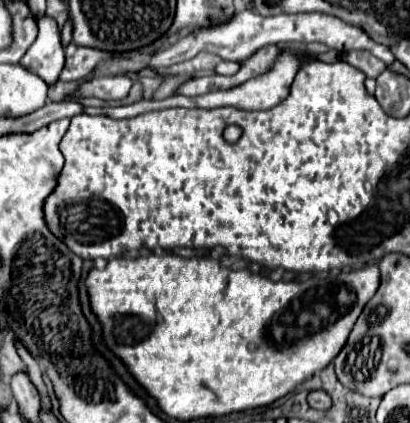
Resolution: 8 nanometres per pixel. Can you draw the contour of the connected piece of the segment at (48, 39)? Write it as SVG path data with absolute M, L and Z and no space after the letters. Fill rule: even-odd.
M50 17L38 21L38 37L30 51L20 59L22 67L44 79L46 85L56 85L64 67L64 49L60 45L60 29Z

